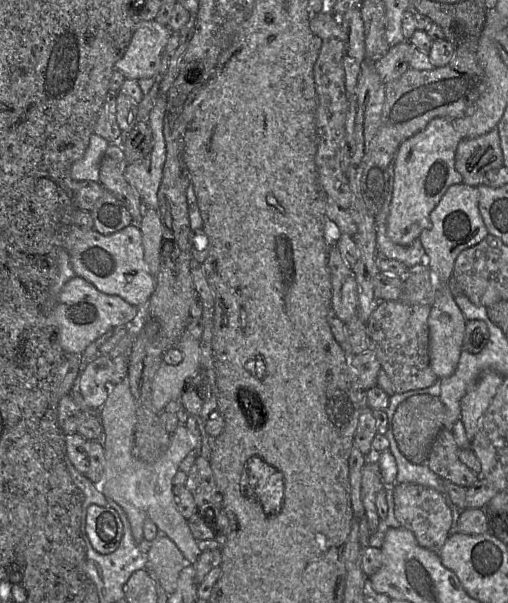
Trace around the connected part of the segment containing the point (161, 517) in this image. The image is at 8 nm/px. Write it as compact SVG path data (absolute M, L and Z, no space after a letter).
M122 380L113 385L105 404L95 413L103 427L102 444L105 452L105 470L104 479L100 484L102 492L106 498L113 499L125 510L131 524L133 537L139 544L144 544L144 523L146 520L151 520L157 526L159 535L167 536L176 544L185 557L186 564L195 564L201 553L198 548L198 541L191 533L188 520L178 511L173 496L173 480L180 470L180 464L188 454L194 452L192 433L185 424L180 424L171 434L169 446L159 460L154 463L146 463L138 458L134 451L134 431L137 422L136 405L128 380Z

